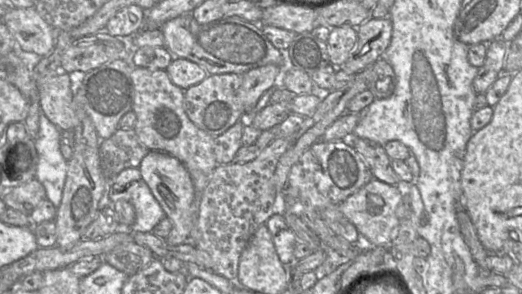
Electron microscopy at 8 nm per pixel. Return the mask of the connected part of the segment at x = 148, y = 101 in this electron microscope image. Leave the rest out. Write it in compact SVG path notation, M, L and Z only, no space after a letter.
M133 67L131 79L134 88L132 111L136 115L136 122L133 129L138 139L149 151L165 152L181 161L191 175L197 198L197 192L203 191L206 188L212 172L218 166L214 153L215 137L197 127L189 119L184 109L185 90L176 86L171 81L166 70Z

